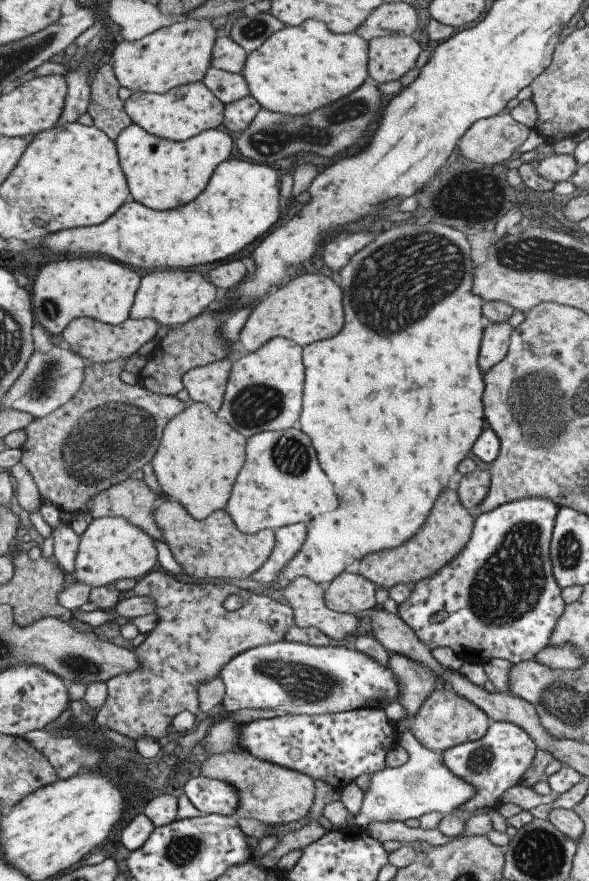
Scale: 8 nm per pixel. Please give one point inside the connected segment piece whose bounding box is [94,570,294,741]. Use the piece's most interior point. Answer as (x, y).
(194, 636)

